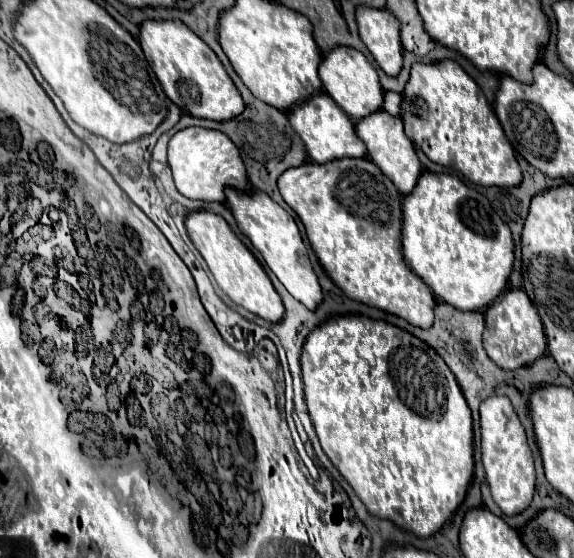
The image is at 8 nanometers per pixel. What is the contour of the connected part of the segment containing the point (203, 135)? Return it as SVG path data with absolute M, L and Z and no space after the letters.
M201 127L181 129L169 141L167 163L173 171L173 181L175 181L177 191L189 199L223 203L225 201L225 193L223 193L225 187L231 187L231 189L243 191L243 193L251 191L239 149L221 131L201 129Z

